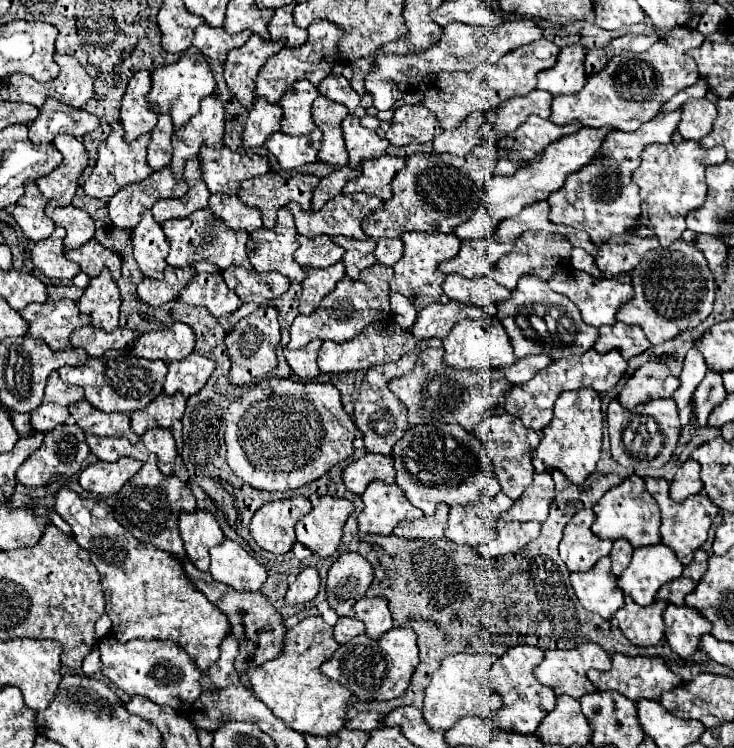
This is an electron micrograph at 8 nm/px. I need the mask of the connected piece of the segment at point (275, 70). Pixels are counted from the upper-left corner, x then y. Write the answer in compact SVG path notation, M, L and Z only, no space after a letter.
M315 20L307 28L309 38L307 44L301 48L283 48L279 54L269 58L265 68L261 68L257 82L255 82L255 96L265 98L269 104L277 104L277 100L283 96L285 88L289 88L297 80L309 80L311 84L319 84L325 76L331 74L331 68L335 62L341 60L337 52L337 40L341 40L341 30L325 20Z

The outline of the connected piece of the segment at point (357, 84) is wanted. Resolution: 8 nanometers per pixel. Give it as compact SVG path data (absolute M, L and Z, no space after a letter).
M365 56L365 58L359 58L359 60L353 60L353 62L351 62L351 70L353 70L351 86L353 86L353 90L355 90L359 96L365 94L363 80L365 80L365 76L371 72L373 62L375 62L375 56Z

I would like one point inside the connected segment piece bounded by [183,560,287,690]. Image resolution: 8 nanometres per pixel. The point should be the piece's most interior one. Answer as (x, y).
(259, 626)

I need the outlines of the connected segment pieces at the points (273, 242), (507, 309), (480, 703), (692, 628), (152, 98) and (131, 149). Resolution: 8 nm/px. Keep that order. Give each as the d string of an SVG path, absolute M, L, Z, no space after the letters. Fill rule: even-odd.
M287 208L279 210L279 220L273 230L259 228L249 236L247 256L257 272L279 272L289 280L303 282L303 268L293 260L293 252L297 248L297 230L293 224L293 216Z
M523 276L517 288L511 292L511 296L497 304L497 318L505 326L517 358L525 358L531 354L547 354L547 356L553 356L555 360L567 358L567 356L581 356L587 350L591 350L599 338L599 330L589 328L581 320L577 306L569 298L551 292L547 282L541 280L539 276ZM531 308L539 318L553 318L553 324L545 324L543 330L533 330Z
M453 654L447 656L441 666L435 670L429 686L425 688L425 704L423 718L431 728L449 730L459 718L479 716L489 718L499 706L499 696L487 686L487 670L493 666L497 658L487 654Z
M669 604L663 612L663 620L665 640L671 646L671 650L677 652L683 660L691 658L691 654L699 650L701 636L711 632L711 624L689 606Z
M199 52L193 54L193 56L183 54L179 58L179 62L167 64L163 68L153 70L151 72L151 80L153 80L153 88L147 94L147 102L151 104L153 112L169 114L171 120L173 120L173 128L175 130L185 126L199 112L201 100L215 92L215 78L211 74L211 68L205 62L205 58Z
M121 126L113 128L109 138L99 146L99 160L97 160L93 174L85 182L85 194L91 198L107 200L107 198L113 198L123 186L133 184L133 182L143 182L145 178L149 178L153 174L153 170L149 168L147 158L145 158L147 156L147 144L149 144L149 134L127 144L123 140L123 128Z

